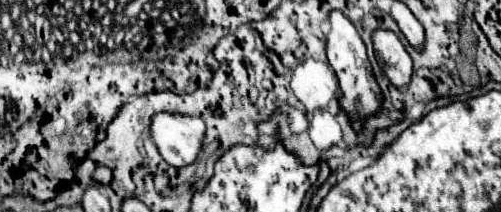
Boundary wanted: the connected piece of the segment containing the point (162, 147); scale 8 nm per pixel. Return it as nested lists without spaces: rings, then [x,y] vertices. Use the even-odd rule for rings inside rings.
[[[160,113],[152,117],[152,135],[166,163],[180,169],[196,161],[204,143],[206,125],[196,117]]]

